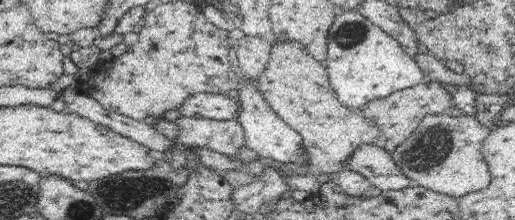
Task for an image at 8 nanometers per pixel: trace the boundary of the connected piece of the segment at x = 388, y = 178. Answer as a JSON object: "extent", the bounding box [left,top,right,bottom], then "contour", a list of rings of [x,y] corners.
{"extent":[348,144,415,191],"contour":[[[374,144],[358,146],[348,161],[349,169],[360,172],[380,191],[402,191],[415,183],[394,163],[390,152]]]}

